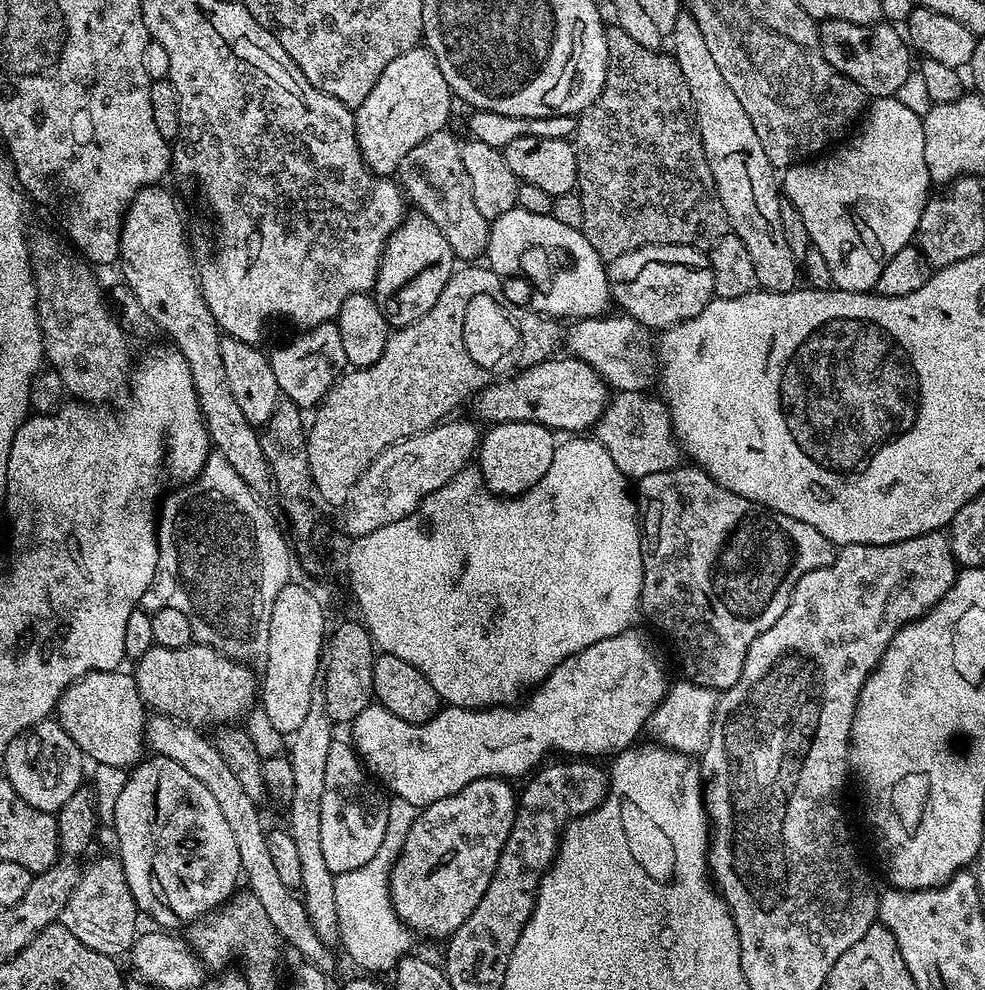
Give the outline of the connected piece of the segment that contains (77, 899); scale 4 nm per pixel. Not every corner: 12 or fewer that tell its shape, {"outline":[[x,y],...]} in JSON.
{"outline":[[119,855],[81,871],[59,923],[120,958],[137,938]]}

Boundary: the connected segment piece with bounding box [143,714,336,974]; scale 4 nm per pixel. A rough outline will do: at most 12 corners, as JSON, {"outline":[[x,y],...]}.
{"outline":[[172,716],[145,719],[155,755],[174,758],[214,794],[239,871],[274,930],[332,974],[303,899],[270,859],[261,809],[203,731]]}

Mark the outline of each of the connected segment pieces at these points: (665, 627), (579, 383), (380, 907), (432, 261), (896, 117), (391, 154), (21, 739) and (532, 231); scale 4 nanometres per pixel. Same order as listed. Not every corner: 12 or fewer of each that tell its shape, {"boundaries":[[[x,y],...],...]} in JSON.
{"boundaries":[[[695,466],[646,474],[640,612],[734,686],[834,545]],[[575,356],[493,379],[470,405],[488,426],[595,429],[610,389]],[[388,801],[378,854],[358,870],[335,873],[338,912],[395,912],[390,894],[416,812]],[[423,212],[392,232],[374,295],[393,329],[434,306],[454,271]],[[895,96],[783,169],[833,285],[873,291],[930,195]],[[427,46],[398,54],[354,109],[368,169],[391,177],[449,127]],[[59,722],[8,744],[3,775],[57,813],[82,787],[86,757]],[[515,207],[486,264],[541,316],[600,318],[608,269],[583,232]]]}

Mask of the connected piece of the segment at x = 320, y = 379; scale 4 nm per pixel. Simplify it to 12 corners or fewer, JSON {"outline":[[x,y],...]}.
{"outline":[[334,322],[270,352],[281,397],[312,410],[349,362]]}

